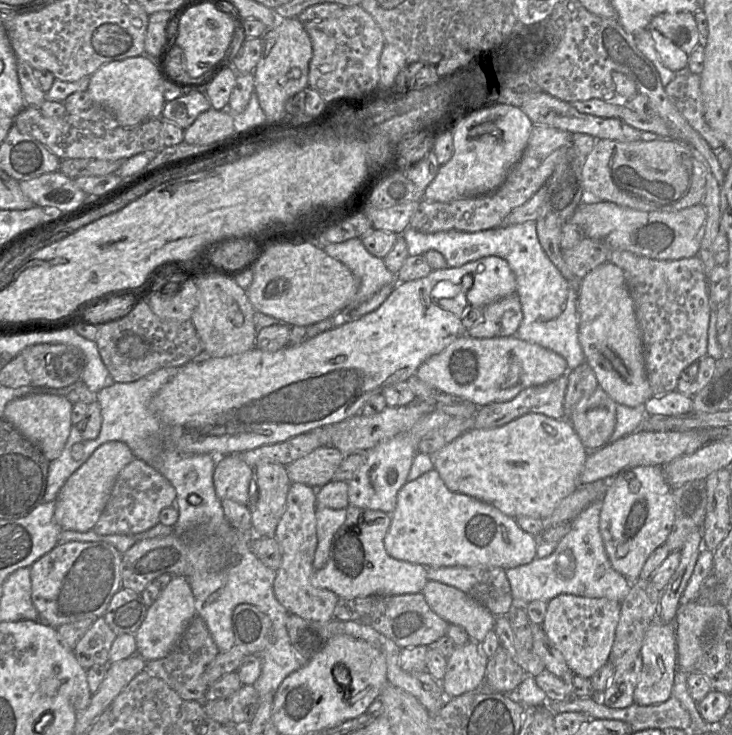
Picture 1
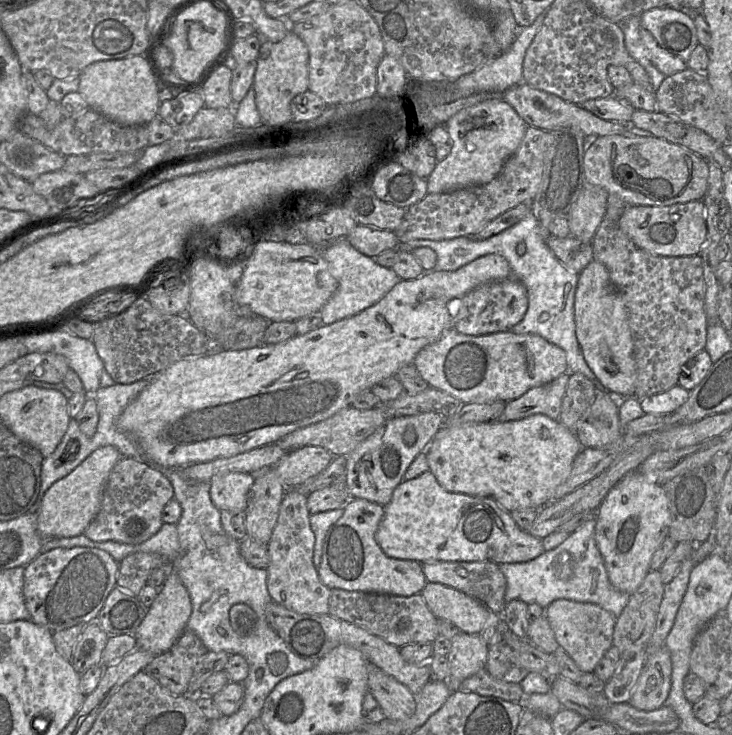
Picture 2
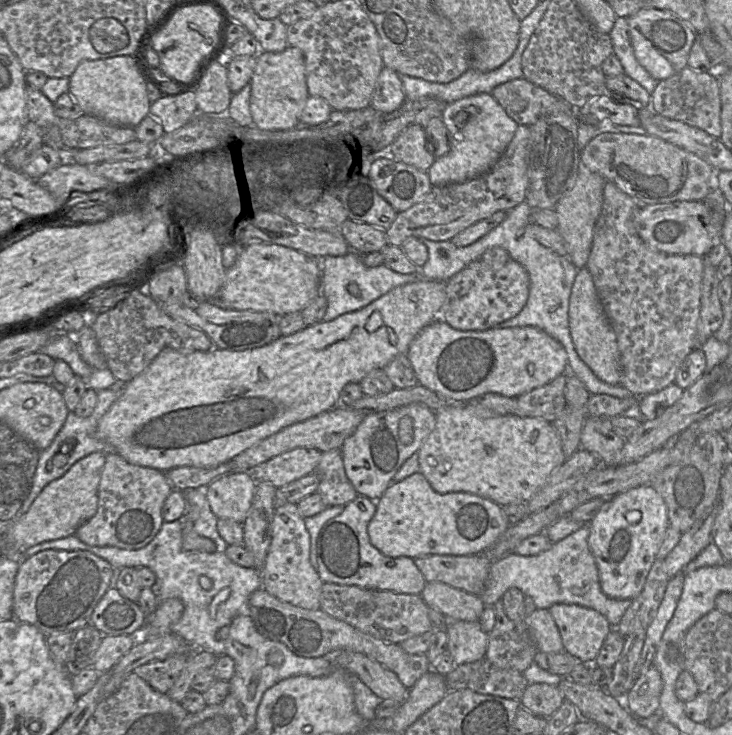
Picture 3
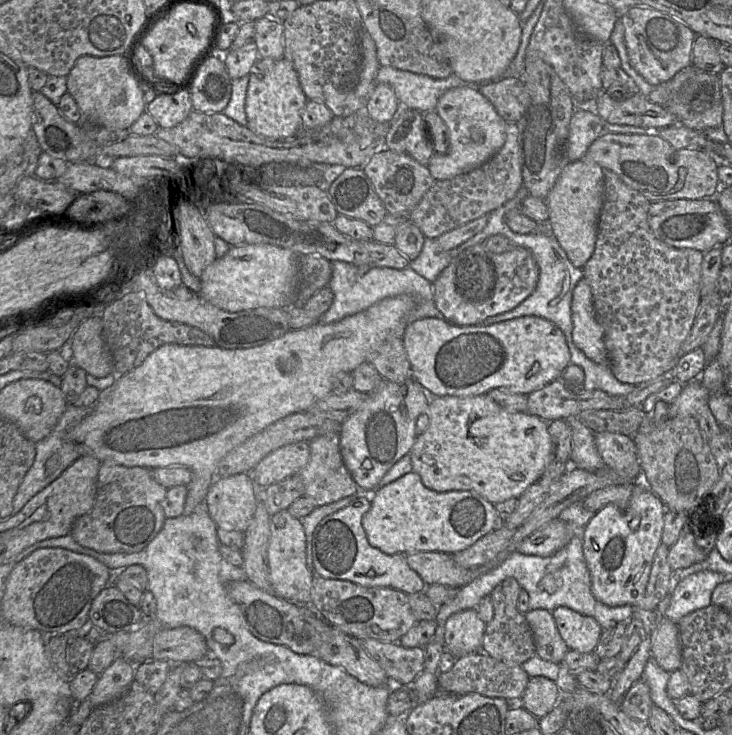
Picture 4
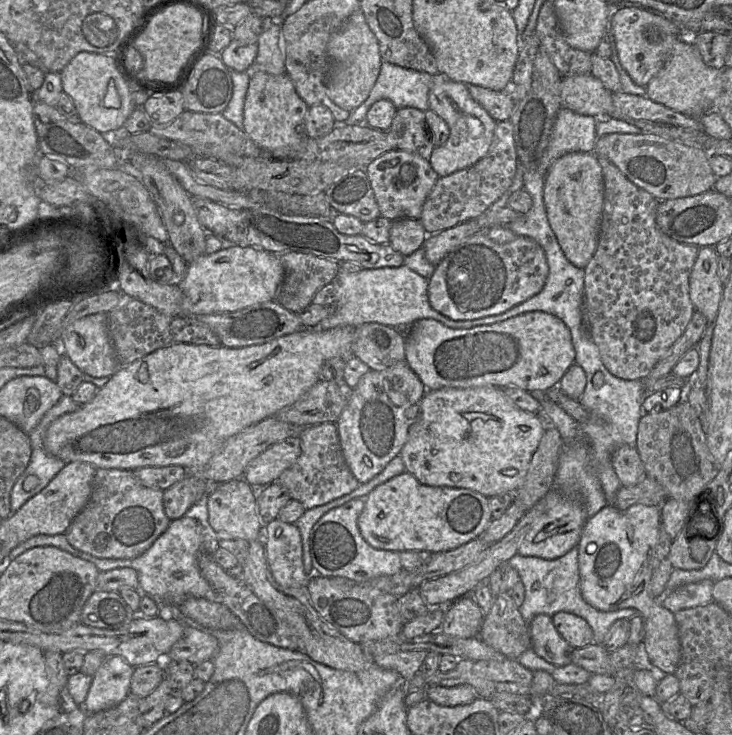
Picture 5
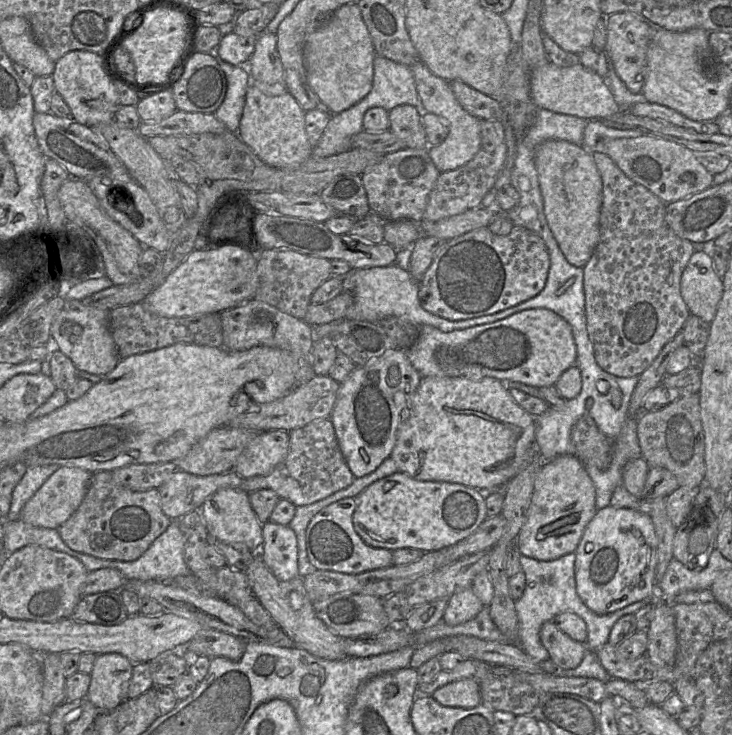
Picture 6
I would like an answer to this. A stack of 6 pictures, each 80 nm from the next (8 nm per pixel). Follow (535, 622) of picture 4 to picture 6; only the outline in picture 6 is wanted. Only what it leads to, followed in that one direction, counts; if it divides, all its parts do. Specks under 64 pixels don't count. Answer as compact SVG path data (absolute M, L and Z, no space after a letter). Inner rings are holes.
M552 621L542 624L540 641L549 654L549 659L562 670L576 668L583 660L587 647L560 631Z

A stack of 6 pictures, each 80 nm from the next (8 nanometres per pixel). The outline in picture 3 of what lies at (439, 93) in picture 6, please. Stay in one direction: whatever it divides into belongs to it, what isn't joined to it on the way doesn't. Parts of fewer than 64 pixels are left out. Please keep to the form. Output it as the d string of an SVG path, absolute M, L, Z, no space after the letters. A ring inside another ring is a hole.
M487 93L448 103L441 118L450 133L451 149L445 156L436 158L428 169L432 187L463 183L489 171L506 150L518 127L498 101Z

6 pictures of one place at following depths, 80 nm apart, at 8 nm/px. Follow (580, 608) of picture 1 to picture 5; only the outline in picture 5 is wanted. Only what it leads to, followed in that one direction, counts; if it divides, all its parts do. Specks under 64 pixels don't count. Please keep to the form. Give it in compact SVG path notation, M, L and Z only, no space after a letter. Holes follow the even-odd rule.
M560 611L552 616L558 633L574 648L583 648L594 642L593 631L588 622L573 613Z

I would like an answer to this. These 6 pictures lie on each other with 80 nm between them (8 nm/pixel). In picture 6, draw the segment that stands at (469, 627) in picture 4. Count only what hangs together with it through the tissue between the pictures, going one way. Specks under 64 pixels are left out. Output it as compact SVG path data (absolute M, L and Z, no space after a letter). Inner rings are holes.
M471 586L460 589L448 598L442 622L449 626L465 623L473 619L482 608L483 604Z

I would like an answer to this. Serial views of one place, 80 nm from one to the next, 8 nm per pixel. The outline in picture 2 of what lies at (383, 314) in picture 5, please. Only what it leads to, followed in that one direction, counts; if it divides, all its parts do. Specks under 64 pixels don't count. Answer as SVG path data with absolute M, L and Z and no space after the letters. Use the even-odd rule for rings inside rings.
M345 238L320 250L328 263L330 273L338 283L332 297L320 310L323 325L359 314L378 303L396 284L402 281L392 268L378 265L371 257L357 251Z

